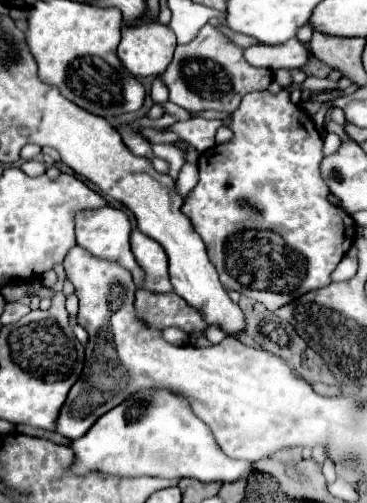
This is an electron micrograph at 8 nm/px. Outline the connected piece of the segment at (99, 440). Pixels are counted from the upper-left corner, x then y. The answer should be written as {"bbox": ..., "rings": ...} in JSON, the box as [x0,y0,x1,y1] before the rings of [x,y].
{"bbox":[70,390,254,482],"rings":[[[146,390],[138,392],[138,396],[132,396],[130,400],[122,402],[118,408],[106,412],[106,416],[98,418],[98,422],[78,440],[70,442],[70,448],[74,452],[74,464],[70,470],[76,476],[84,476],[90,472],[100,472],[106,476],[120,476],[120,478],[138,478],[138,476],[158,476],[168,480],[180,480],[180,478],[196,478],[200,482],[236,482],[240,478],[248,480],[254,474],[252,462],[248,460],[234,460],[228,458],[214,440],[210,428],[198,420],[186,400],[180,396],[166,392],[166,390]]]}

